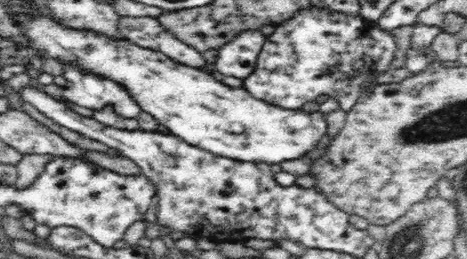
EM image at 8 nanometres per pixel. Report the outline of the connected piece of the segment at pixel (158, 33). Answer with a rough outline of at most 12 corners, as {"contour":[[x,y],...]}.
{"contour":[[121,17],[119,34],[139,47],[202,69],[201,52],[157,18]]}

